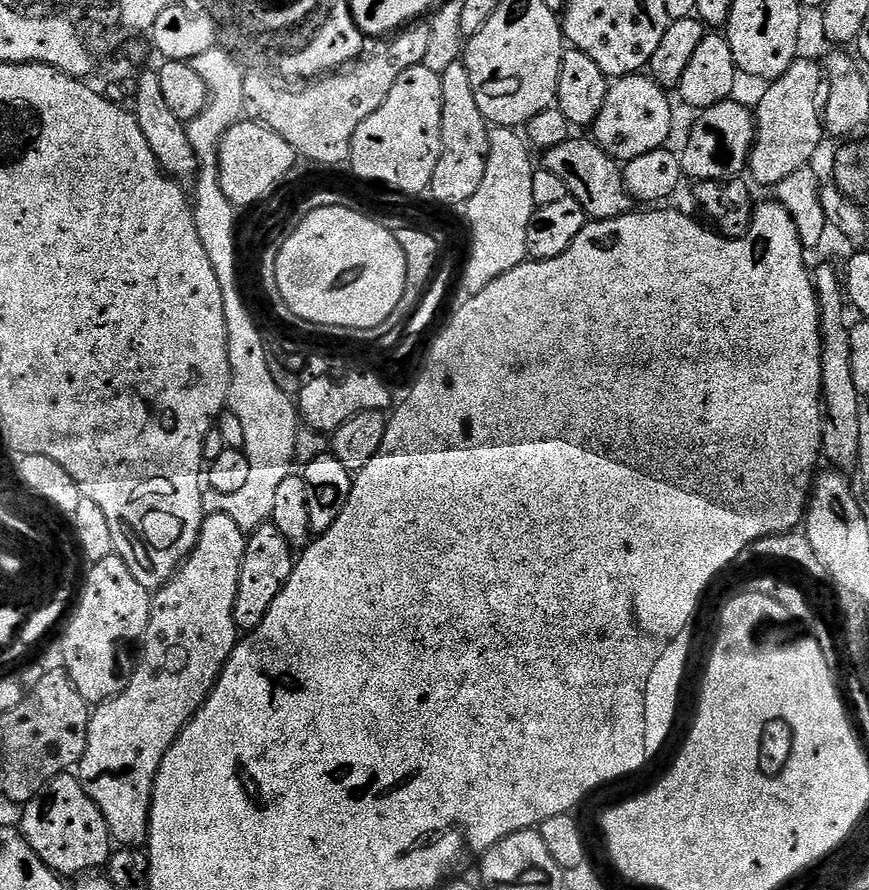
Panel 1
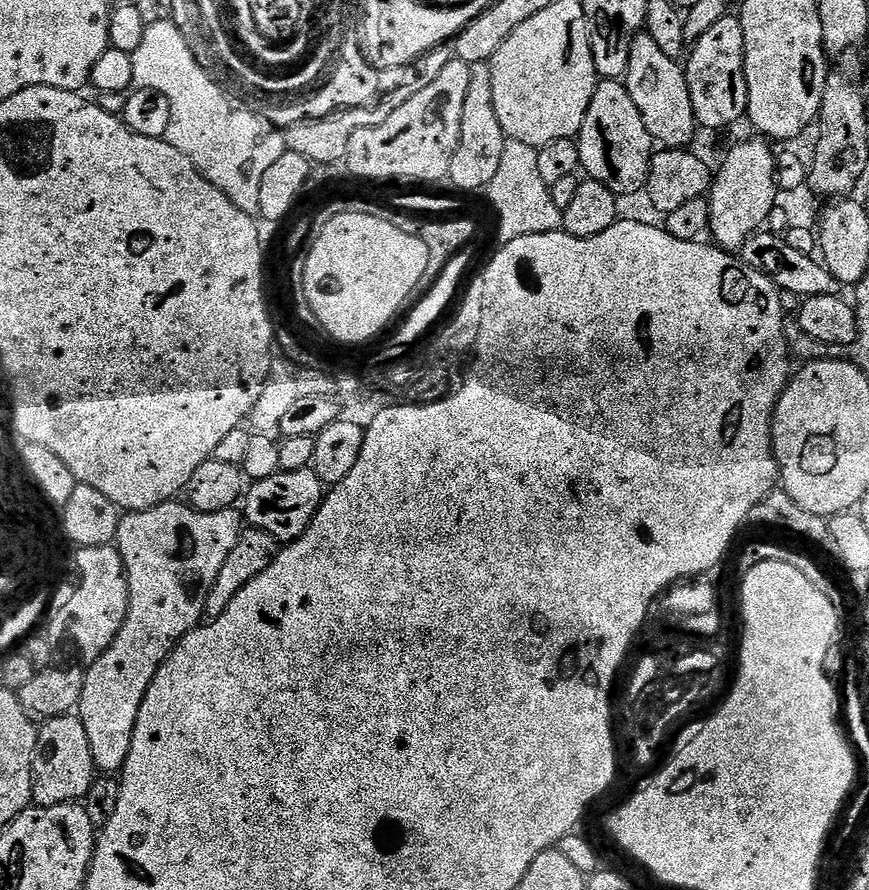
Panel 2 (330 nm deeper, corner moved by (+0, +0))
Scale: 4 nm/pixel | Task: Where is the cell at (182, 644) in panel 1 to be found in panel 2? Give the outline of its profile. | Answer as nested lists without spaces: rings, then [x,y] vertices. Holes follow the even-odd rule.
[[[169,502],[154,506],[150,510],[129,512],[121,515],[114,547],[120,552],[120,557],[124,563],[124,572],[128,575],[128,613],[122,622],[122,630],[118,630],[114,642],[110,642],[110,646],[93,664],[87,665],[84,673],[84,685],[82,686],[82,698],[80,699],[80,707],[78,709],[80,721],[86,726],[86,734],[90,737],[90,754],[94,754],[94,762],[101,773],[116,774],[123,769],[126,762],[126,754],[130,754],[130,742],[134,738],[134,726],[138,722],[138,710],[142,706],[142,698],[146,698],[146,690],[150,690],[150,682],[154,682],[154,674],[158,674],[162,662],[166,662],[166,658],[174,650],[174,646],[187,632],[193,632],[193,630],[199,628],[205,619],[204,607],[206,606],[206,598],[210,594],[214,582],[218,582],[218,574],[222,570],[226,558],[230,558],[230,550],[234,550],[234,542],[238,542],[241,531],[242,516],[236,508],[227,508],[217,512],[197,512],[195,508],[187,503]]]

